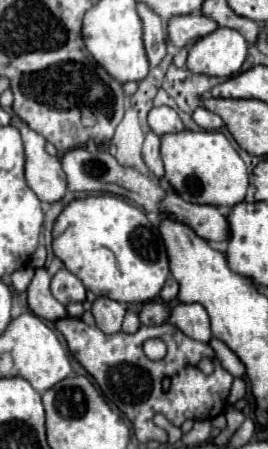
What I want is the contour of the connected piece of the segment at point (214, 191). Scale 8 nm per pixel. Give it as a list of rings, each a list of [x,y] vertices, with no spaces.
[[[180,131],[160,137],[160,155],[166,169],[166,181],[188,203],[234,207],[244,201],[248,187],[248,167],[232,143],[220,131]]]

